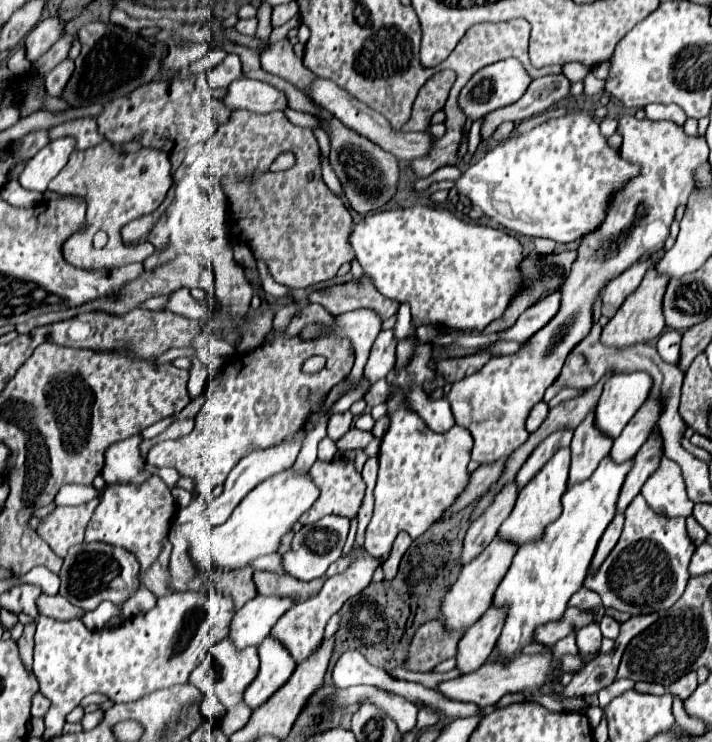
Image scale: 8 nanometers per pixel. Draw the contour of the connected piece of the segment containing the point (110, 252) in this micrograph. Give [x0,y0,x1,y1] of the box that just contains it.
[48,141,170,269]

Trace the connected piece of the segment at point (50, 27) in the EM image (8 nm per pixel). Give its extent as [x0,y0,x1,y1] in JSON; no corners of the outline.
[26,15,64,61]

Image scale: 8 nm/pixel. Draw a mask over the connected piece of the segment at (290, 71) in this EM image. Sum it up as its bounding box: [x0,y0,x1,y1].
[260,37,316,89]

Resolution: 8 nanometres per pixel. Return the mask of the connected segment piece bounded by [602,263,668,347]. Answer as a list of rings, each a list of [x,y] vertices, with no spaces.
[[[656,263],[646,271],[640,287],[622,303],[618,315],[610,319],[610,323],[602,331],[602,343],[612,347],[626,347],[636,343],[648,343],[664,331],[664,315],[662,315],[662,297],[666,291],[668,275],[656,271]]]

